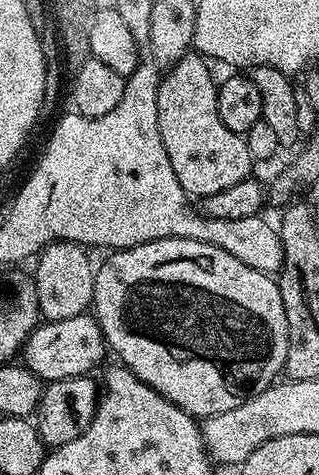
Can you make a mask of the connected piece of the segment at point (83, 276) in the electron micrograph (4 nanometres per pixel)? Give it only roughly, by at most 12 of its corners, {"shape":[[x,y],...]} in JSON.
{"shape":[[50,243],[33,282],[41,316],[92,306],[96,272],[80,244]]}

